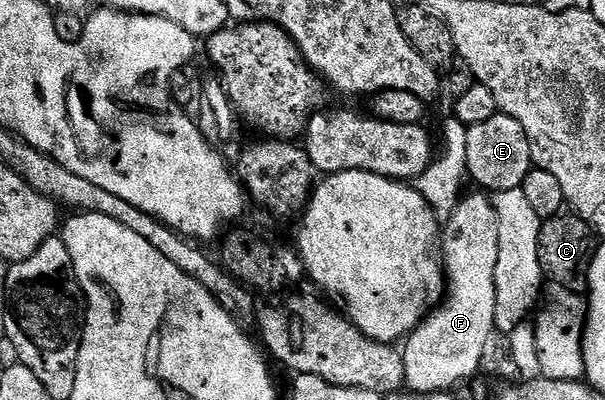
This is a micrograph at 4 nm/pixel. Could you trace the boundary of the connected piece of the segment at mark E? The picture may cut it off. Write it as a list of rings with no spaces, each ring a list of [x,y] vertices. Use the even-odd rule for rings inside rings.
[[[497,113],[493,120],[473,124],[467,127],[467,130],[466,159],[470,181],[475,181],[480,191],[490,192],[492,195],[522,187],[525,176],[529,176],[533,168],[525,128],[521,128],[521,124],[513,120],[513,116]]]

